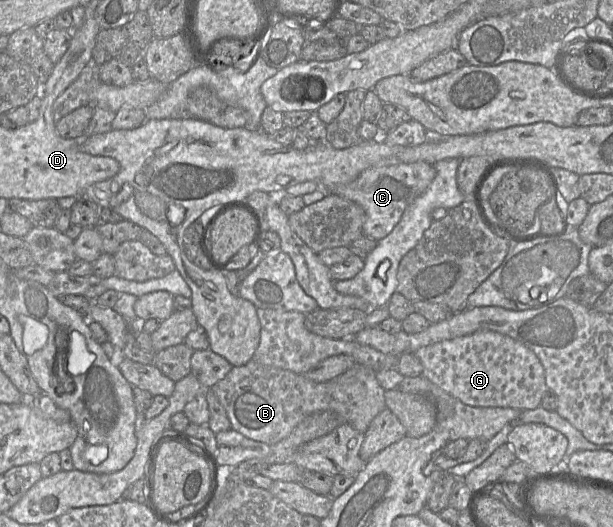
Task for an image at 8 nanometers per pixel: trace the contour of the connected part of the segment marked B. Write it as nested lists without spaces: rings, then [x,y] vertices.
[[[251,359],[244,365],[232,367],[223,379],[210,388],[224,407],[233,430],[268,445],[274,445],[287,437],[304,418],[318,411],[334,412],[342,419],[342,423],[348,423],[361,433],[365,433],[371,421],[386,408],[385,390],[376,378],[376,371],[361,364],[355,364],[330,381],[318,383],[308,379],[304,374],[263,365]]]

